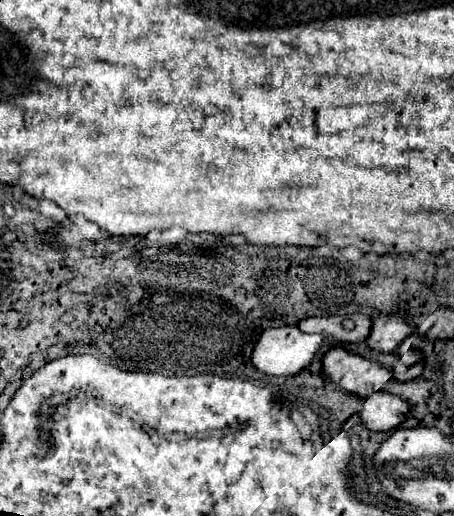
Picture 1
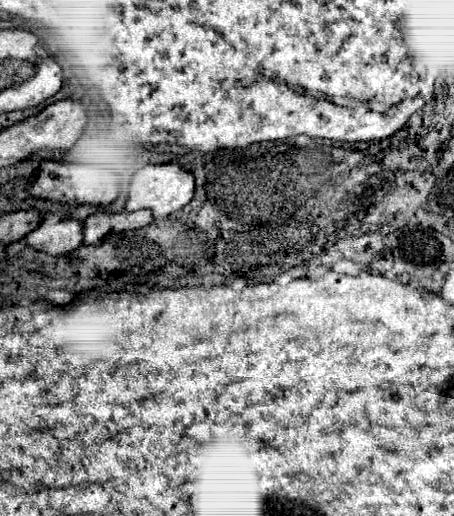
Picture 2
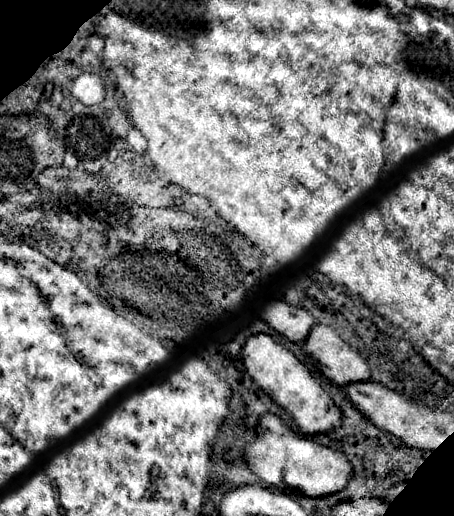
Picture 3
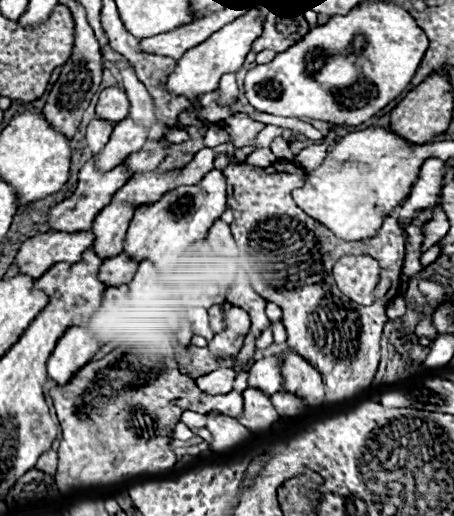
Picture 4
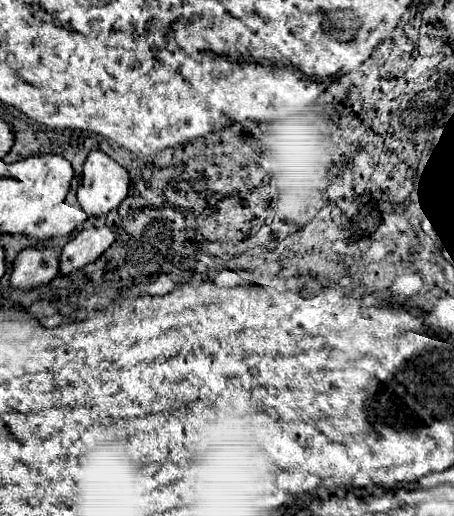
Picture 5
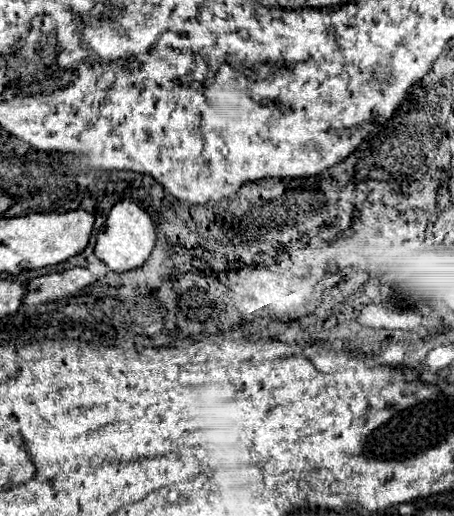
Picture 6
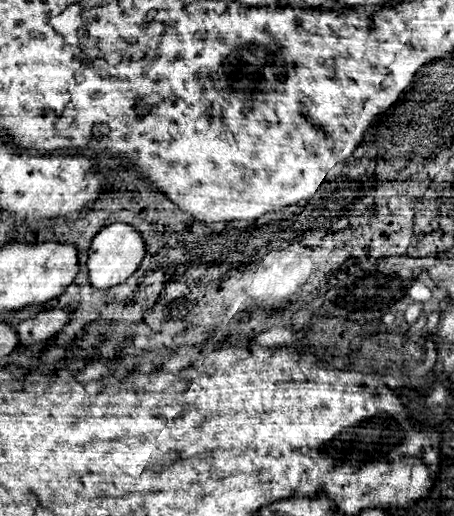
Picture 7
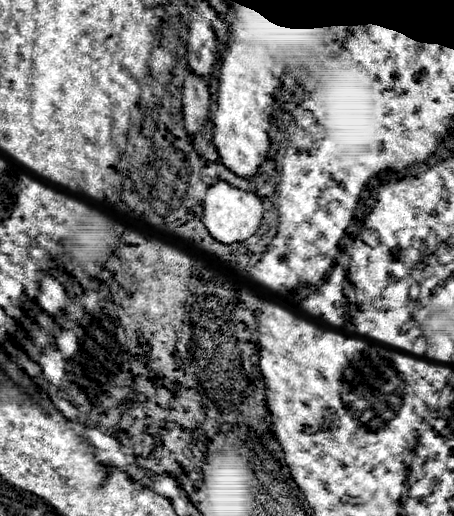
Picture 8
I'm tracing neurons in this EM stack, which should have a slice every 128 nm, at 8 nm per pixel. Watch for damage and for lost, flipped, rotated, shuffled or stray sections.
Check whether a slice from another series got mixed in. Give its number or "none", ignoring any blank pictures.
4

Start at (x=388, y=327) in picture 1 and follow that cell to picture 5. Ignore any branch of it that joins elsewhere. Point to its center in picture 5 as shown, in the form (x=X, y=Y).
(x=32, y=269)

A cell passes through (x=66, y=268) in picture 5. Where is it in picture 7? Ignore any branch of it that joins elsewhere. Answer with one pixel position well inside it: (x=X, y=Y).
(x=49, y=323)

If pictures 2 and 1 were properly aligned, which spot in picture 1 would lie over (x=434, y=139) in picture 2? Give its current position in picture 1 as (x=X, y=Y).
(x=21, y=339)

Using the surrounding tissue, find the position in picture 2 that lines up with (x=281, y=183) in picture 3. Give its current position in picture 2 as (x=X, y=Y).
(x=248, y=354)

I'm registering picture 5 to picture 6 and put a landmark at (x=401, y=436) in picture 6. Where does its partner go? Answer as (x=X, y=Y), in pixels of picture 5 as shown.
(x=384, y=412)

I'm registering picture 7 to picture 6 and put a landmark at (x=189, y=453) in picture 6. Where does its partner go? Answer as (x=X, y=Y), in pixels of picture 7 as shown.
(x=198, y=455)

